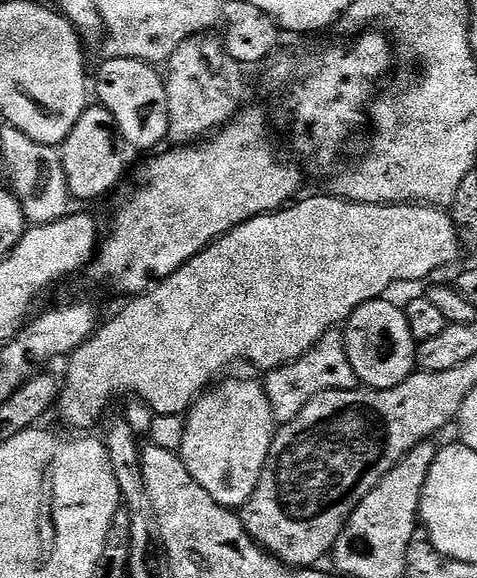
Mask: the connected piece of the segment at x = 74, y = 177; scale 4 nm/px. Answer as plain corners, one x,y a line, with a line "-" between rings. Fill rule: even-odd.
86,107
79,122
75,122
71,134
67,134
67,138
59,145
69,195
74,201
97,200
120,182
125,172
125,156
121,148
123,141
117,134
115,118
111,118
111,114
103,107

